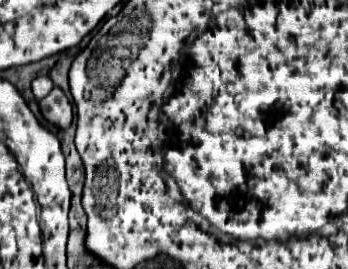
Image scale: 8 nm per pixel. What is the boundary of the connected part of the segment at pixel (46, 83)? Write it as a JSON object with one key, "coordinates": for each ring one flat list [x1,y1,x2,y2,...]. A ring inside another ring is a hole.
{"coordinates":[[37,76,37,78,33,80,31,88,33,88,35,100,41,100,41,98,45,98,45,96,53,90,53,82,51,82,51,78,47,78,47,76]]}

